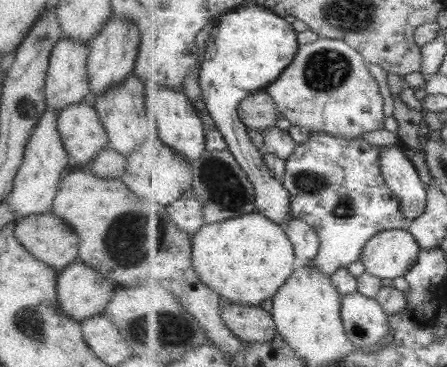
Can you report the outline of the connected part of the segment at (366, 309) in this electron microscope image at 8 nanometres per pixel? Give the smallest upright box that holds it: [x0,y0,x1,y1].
[342,291,390,351]

